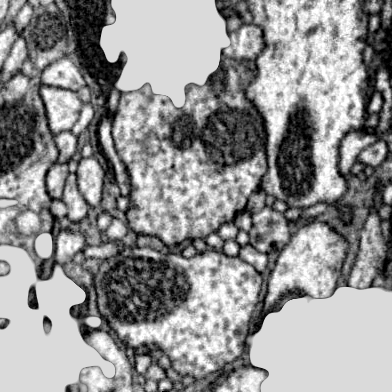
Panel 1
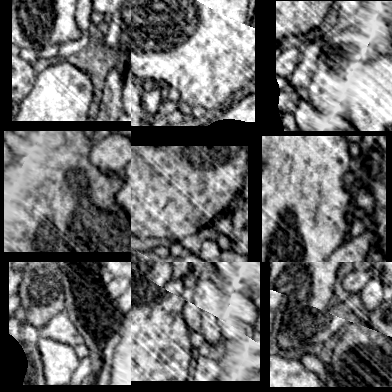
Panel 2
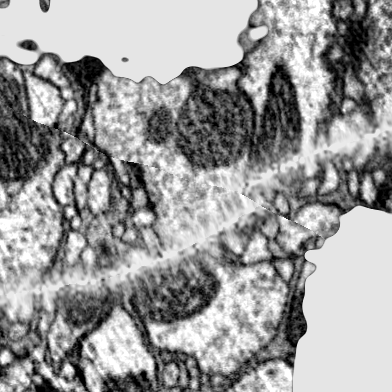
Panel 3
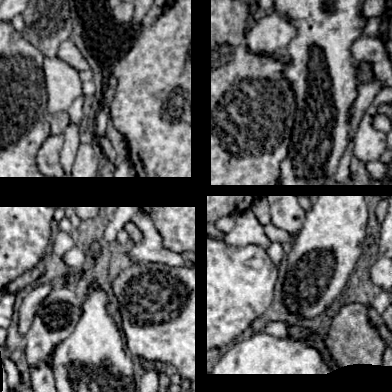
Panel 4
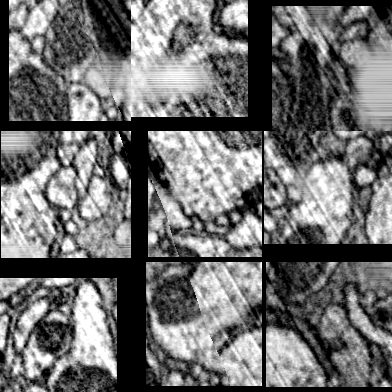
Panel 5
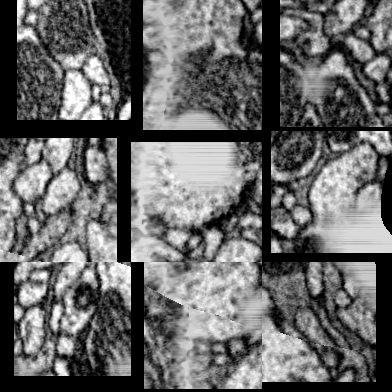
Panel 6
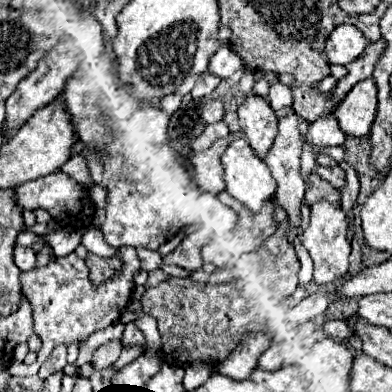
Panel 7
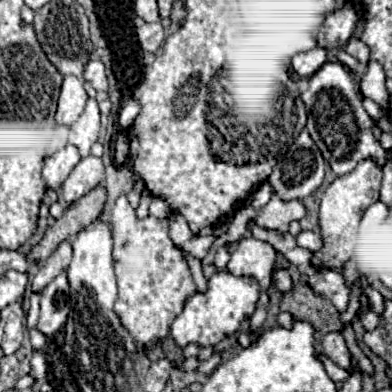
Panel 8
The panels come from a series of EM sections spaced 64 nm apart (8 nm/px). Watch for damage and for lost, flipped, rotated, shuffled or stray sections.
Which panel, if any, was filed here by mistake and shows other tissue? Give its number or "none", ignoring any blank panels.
7

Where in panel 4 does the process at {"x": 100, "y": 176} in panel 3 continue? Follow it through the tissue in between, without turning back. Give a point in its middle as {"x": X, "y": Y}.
{"x": 84, "y": 169}

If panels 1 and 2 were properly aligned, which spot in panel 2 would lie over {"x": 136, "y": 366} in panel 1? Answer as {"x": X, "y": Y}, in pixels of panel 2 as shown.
{"x": 144, "y": 99}

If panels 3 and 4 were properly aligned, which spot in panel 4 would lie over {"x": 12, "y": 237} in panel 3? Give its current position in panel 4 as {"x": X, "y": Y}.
{"x": 2, "y": 240}

